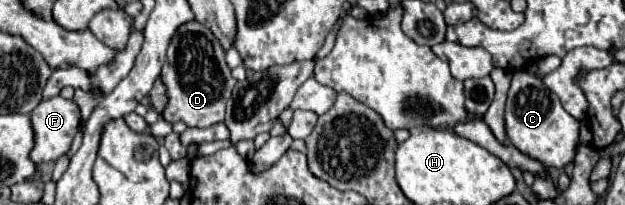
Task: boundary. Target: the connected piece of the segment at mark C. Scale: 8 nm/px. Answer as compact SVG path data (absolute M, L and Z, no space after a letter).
M528 71L514 73L504 119L508 141L522 153L528 153L528 157L536 157L536 161L540 161L542 165L564 169L572 163L572 157L576 157L580 123L564 111L560 99L536 75L530 75Z

